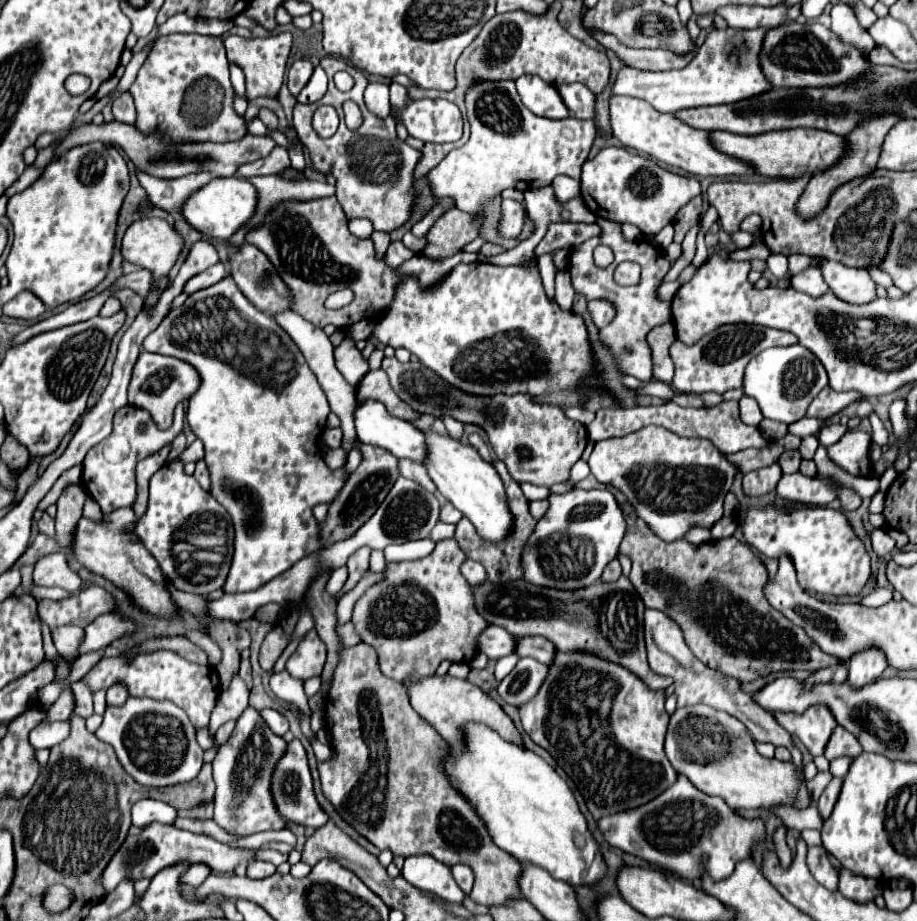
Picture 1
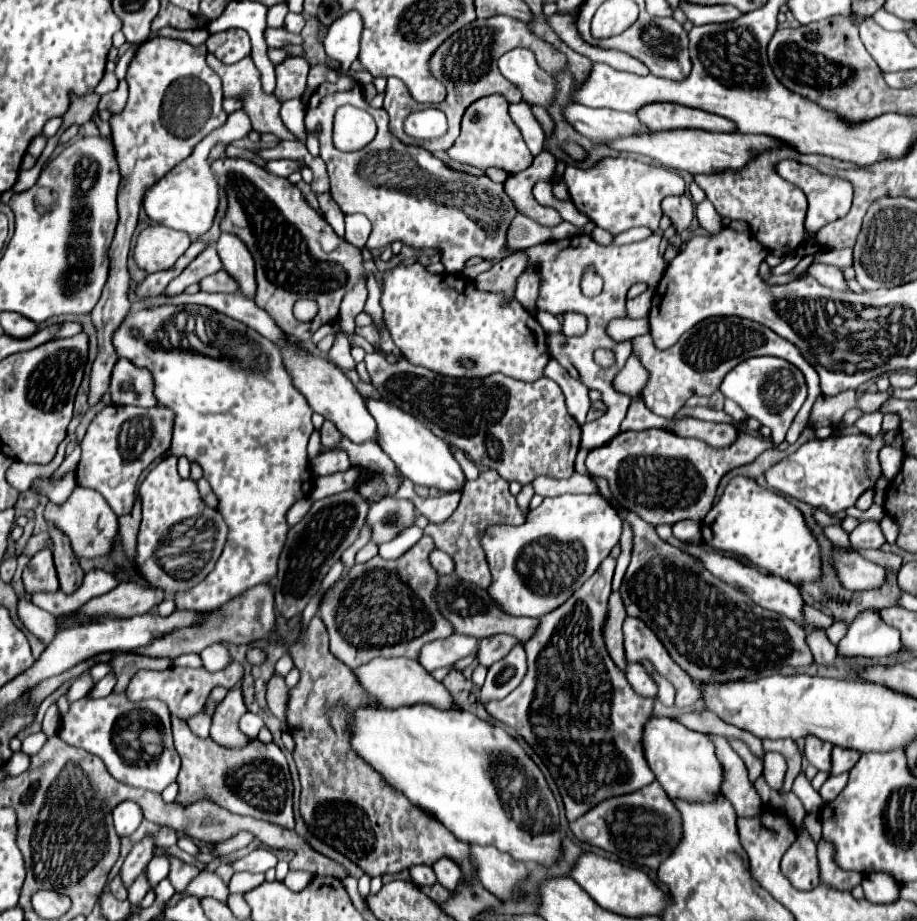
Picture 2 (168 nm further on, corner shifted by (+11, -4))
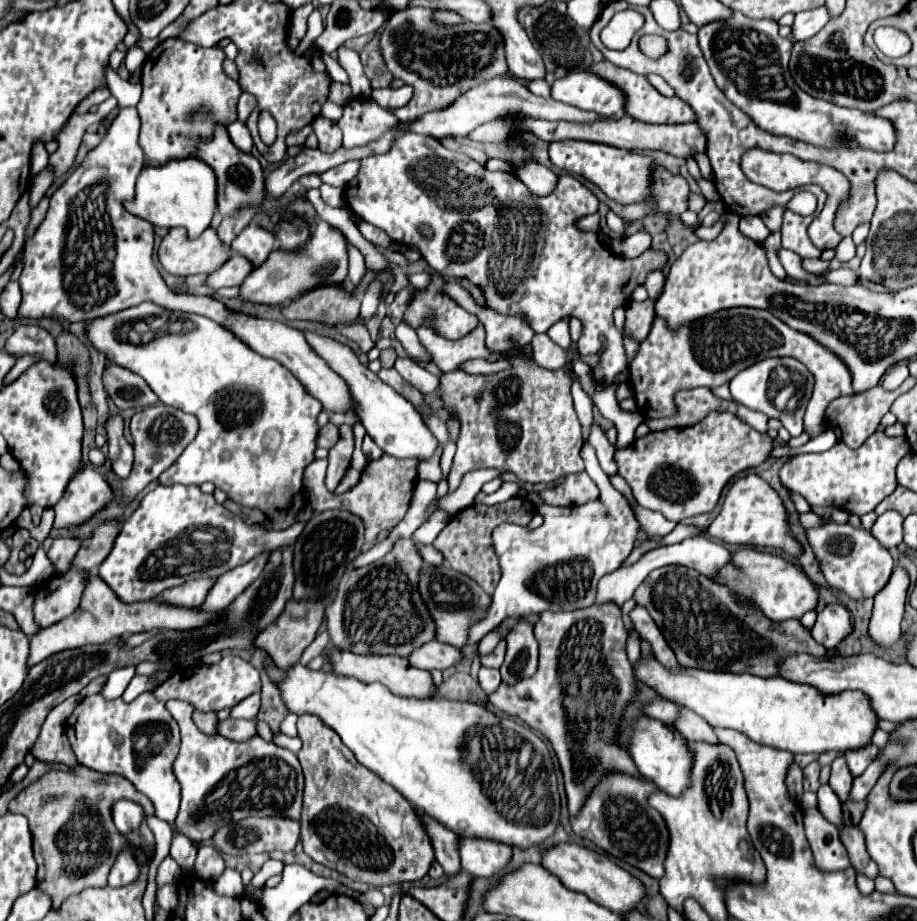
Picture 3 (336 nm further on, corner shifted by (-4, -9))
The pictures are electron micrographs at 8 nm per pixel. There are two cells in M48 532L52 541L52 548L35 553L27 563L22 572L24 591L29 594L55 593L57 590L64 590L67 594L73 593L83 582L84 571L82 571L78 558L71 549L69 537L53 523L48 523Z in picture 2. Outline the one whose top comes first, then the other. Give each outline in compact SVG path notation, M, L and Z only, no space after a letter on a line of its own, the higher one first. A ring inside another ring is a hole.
M48 523L48 532L52 541L52 557L59 578L60 590L66 591L67 594L73 593L83 582L84 571L71 549L69 537L53 523Z
M52 548L35 553L24 568L22 575L26 593L55 593L60 590Z

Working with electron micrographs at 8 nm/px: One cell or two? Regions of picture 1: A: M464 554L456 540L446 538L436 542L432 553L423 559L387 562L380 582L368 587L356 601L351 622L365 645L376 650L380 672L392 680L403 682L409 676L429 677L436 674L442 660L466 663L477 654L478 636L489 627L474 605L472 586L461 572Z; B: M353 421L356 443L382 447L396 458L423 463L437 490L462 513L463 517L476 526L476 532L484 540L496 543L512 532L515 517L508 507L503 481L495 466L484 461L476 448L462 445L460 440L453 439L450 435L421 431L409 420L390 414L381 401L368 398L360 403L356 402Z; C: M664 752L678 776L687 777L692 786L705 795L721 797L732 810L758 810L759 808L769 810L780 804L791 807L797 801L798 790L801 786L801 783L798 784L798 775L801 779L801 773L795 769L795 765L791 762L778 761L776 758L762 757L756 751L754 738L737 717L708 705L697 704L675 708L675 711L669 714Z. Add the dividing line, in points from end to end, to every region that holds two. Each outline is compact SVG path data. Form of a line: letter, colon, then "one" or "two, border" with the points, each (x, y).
A: one
B: two, border (421, 431), (425, 445), (423, 462)
C: one

